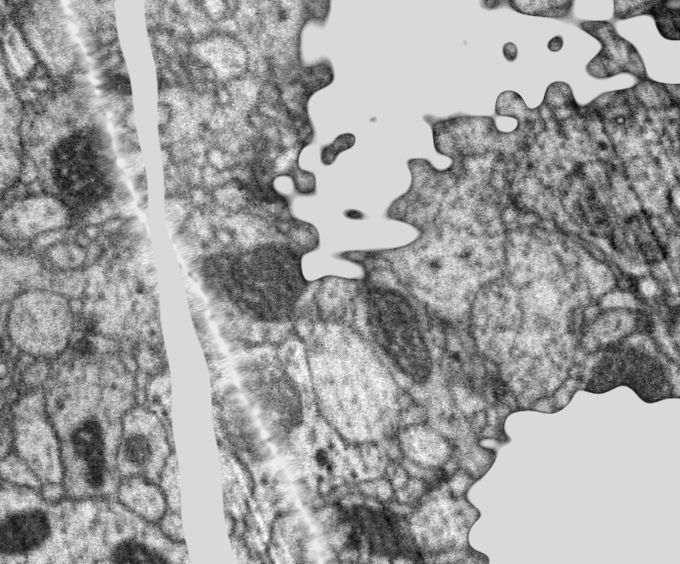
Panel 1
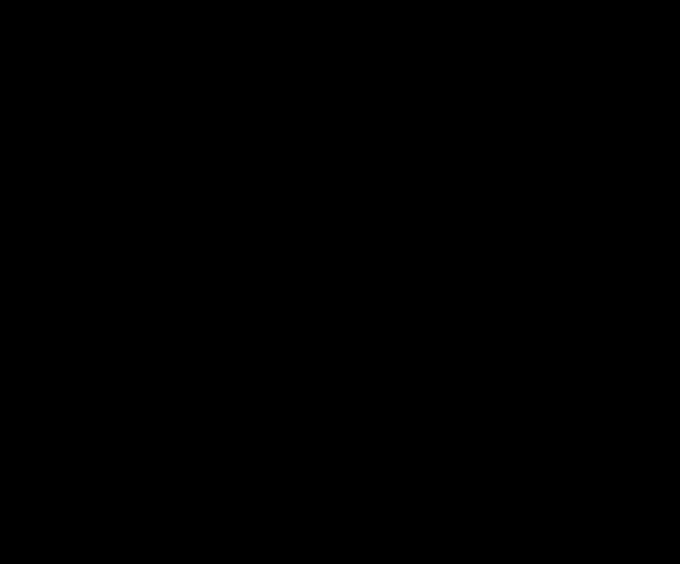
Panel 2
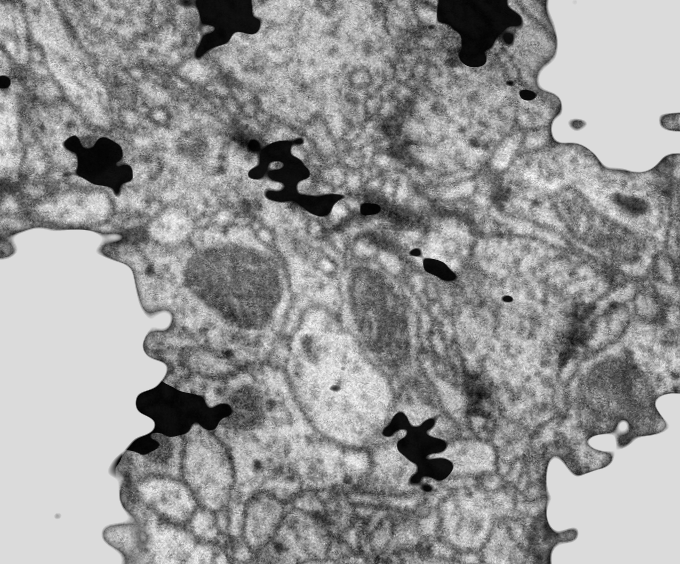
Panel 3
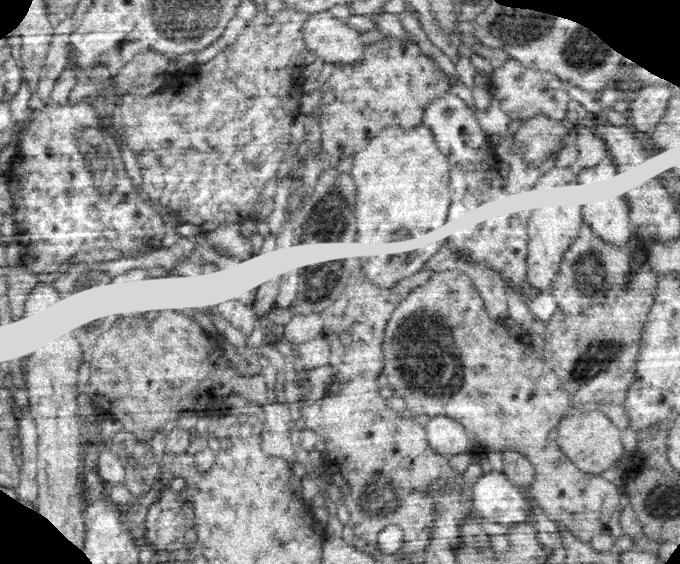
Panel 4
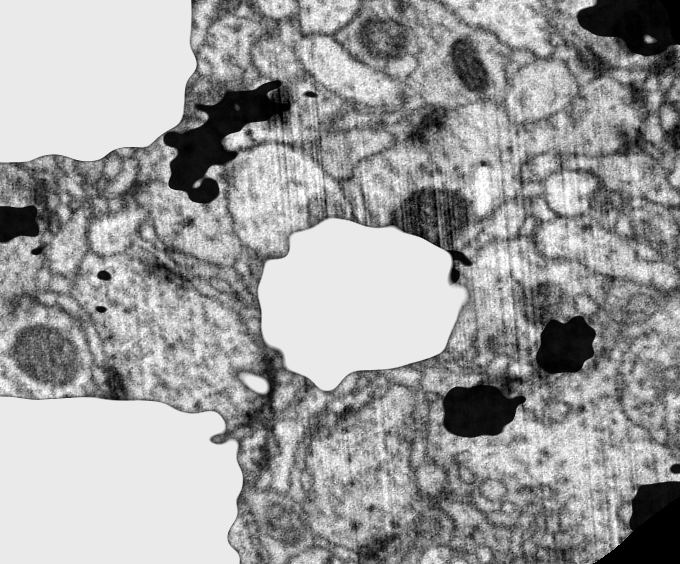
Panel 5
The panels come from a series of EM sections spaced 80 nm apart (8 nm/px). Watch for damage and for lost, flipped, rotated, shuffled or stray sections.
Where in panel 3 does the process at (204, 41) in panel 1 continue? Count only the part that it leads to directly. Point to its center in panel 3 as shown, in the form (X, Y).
(199, 70)

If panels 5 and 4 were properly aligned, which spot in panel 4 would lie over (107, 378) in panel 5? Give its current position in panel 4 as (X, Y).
(179, 67)

